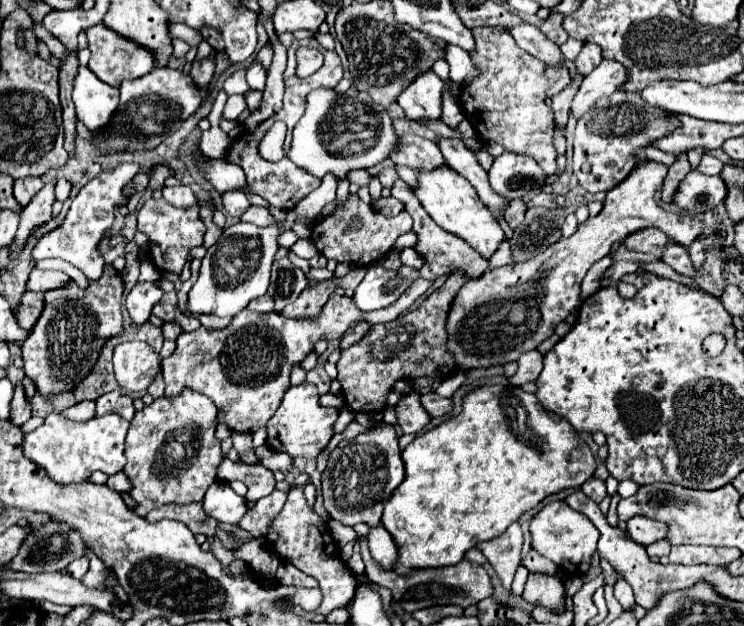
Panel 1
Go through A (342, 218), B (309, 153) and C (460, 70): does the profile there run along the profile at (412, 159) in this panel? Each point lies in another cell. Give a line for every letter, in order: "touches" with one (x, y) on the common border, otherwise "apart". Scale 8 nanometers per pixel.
A: apart
B: touches (397, 147)
C: apart

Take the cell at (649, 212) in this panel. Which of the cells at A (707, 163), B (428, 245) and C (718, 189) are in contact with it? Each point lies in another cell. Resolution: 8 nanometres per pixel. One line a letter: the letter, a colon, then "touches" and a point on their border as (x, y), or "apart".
A: apart
B: touches (478, 277)
C: touches (685, 210)

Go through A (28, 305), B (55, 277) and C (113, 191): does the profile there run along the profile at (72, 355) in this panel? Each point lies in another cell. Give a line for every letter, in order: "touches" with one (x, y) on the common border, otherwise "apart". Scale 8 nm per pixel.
A: touches (41, 314)
B: touches (58, 289)
C: touches (99, 276)

